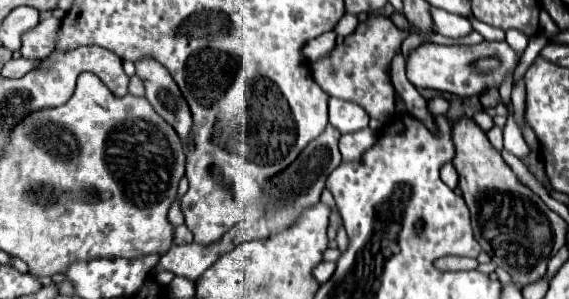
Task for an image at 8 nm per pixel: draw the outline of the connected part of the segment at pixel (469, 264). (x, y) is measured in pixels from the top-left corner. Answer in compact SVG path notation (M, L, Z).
M445 256L445 258L439 258L435 262L435 266L439 270L475 270L477 268L477 260L475 258L459 258L459 256Z

